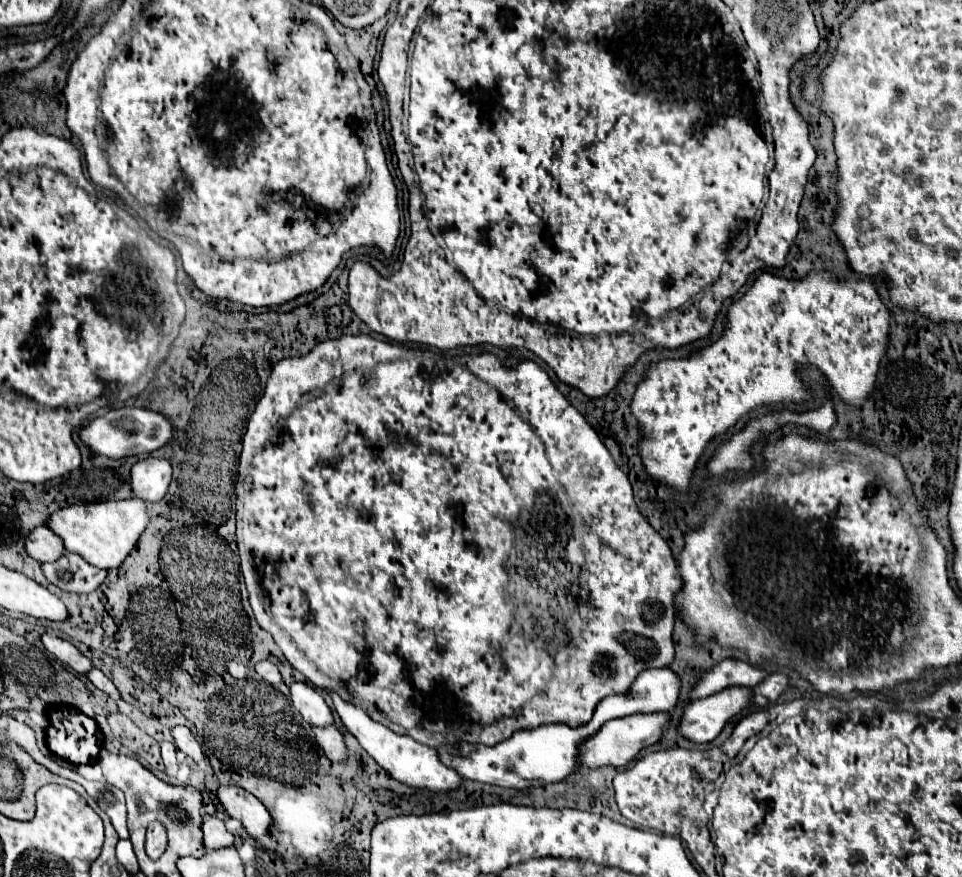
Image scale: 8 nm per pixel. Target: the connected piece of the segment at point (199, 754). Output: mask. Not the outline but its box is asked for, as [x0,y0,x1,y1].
[171,726,205,762]

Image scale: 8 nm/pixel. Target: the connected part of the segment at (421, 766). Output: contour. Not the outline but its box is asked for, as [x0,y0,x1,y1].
[329,692,463,790]

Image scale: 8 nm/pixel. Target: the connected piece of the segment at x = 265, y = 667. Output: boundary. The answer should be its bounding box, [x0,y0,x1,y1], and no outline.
[255,662,281,684]

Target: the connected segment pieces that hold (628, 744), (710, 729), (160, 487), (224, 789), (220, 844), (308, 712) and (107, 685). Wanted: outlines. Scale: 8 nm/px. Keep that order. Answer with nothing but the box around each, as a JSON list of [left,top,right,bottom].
[[577,712,669,770],[677,686,749,744],[131,458,171,504],[217,786,271,838],[201,814,233,850],[289,682,333,726],[85,668,119,698]]

